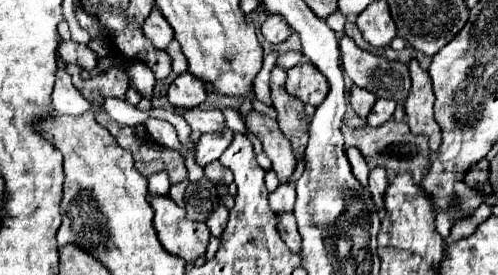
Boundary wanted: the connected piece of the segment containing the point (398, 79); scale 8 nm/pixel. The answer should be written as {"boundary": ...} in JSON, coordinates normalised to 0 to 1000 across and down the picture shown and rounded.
{"boundary":[[[687,127],[687,142],[683,142],[683,215],[687,215],[691,265],[703,280],[703,295],[711,309],[743,331],[747,345],[759,345],[759,353],[771,353],[771,360],[791,360],[795,375],[811,375],[815,367],[819,331],[823,331],[819,236],[759,207],[759,200],[751,200],[743,185],[731,185],[699,127]]]}

